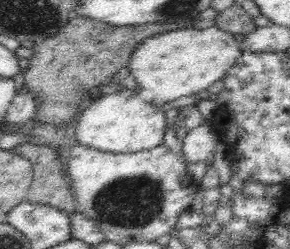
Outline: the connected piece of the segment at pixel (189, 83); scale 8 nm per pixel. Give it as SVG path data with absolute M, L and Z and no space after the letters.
M216 26L209 28L196 29L195 27L186 27L180 30L163 32L158 36L144 39L134 49L130 57L128 68L131 75L137 82L139 96L153 106L160 108L164 102L170 102L182 96L190 97L191 94L197 94L201 90L206 90L216 80L225 76L227 70L236 64L237 58L242 54L241 45L233 34L220 30Z

